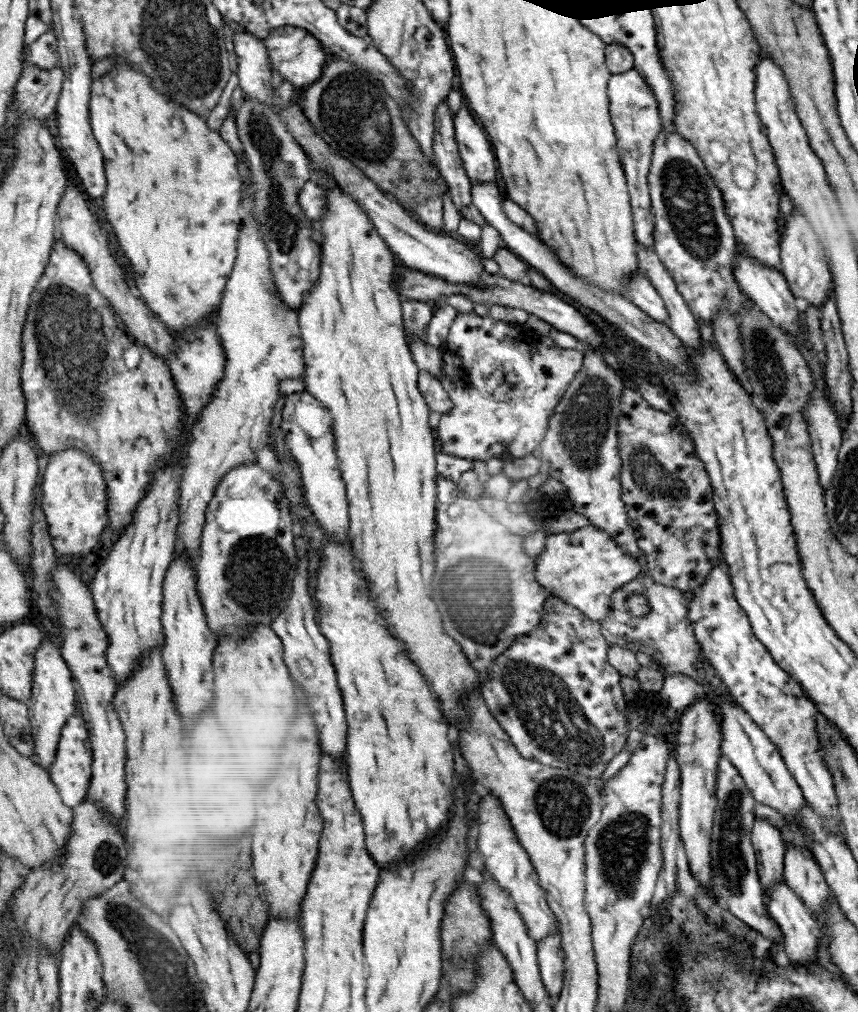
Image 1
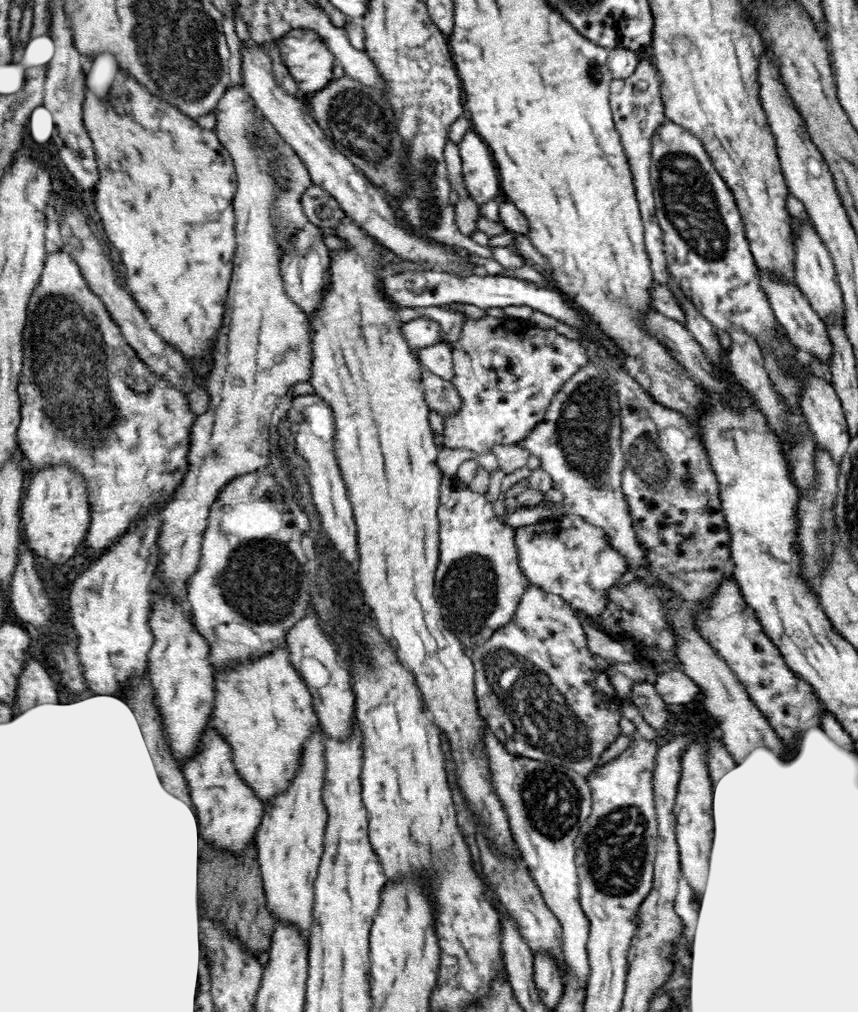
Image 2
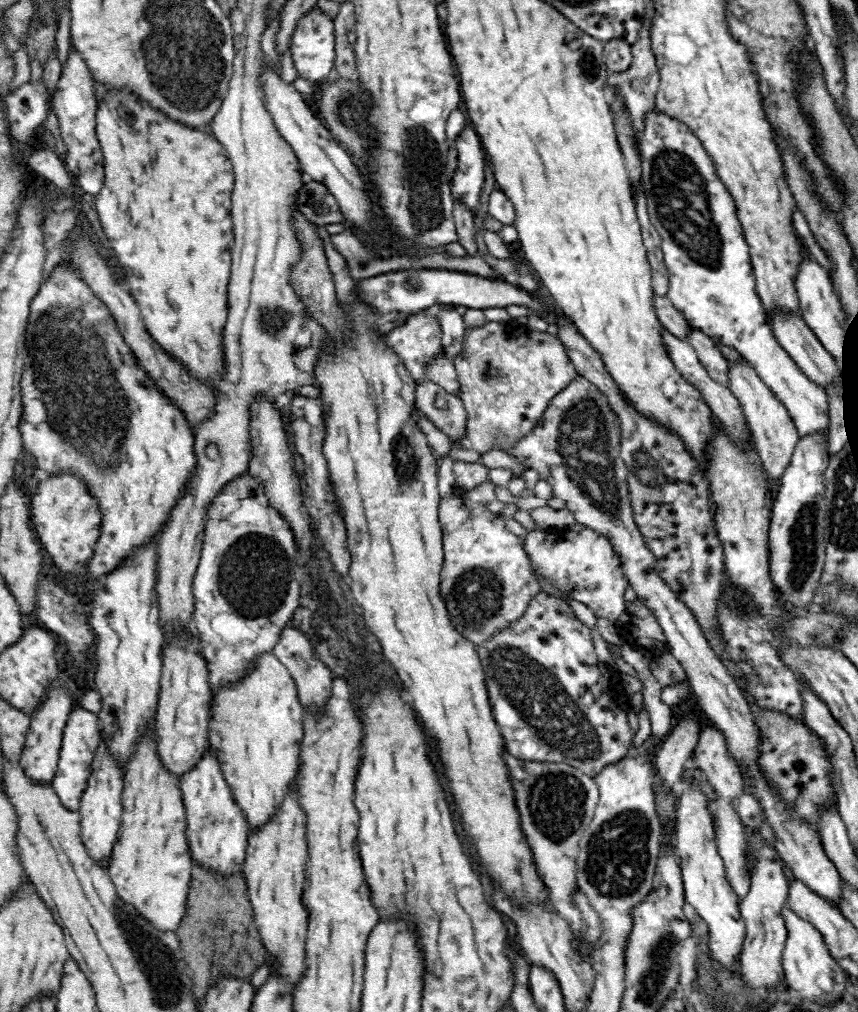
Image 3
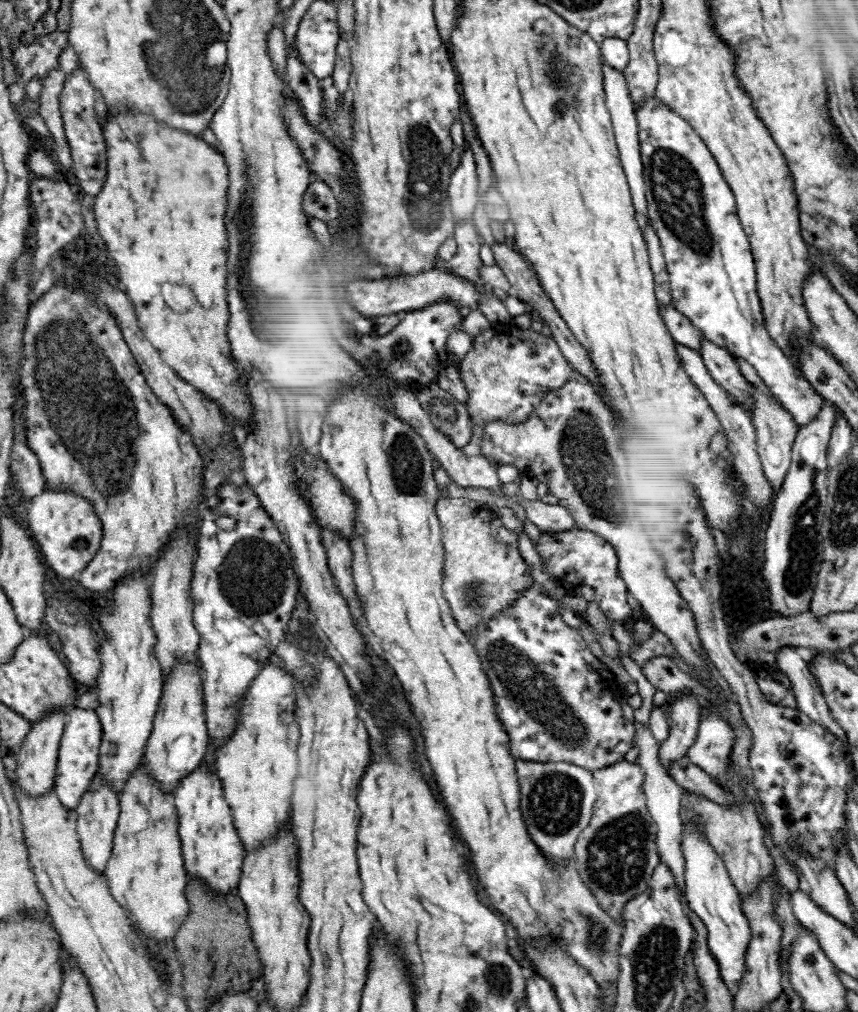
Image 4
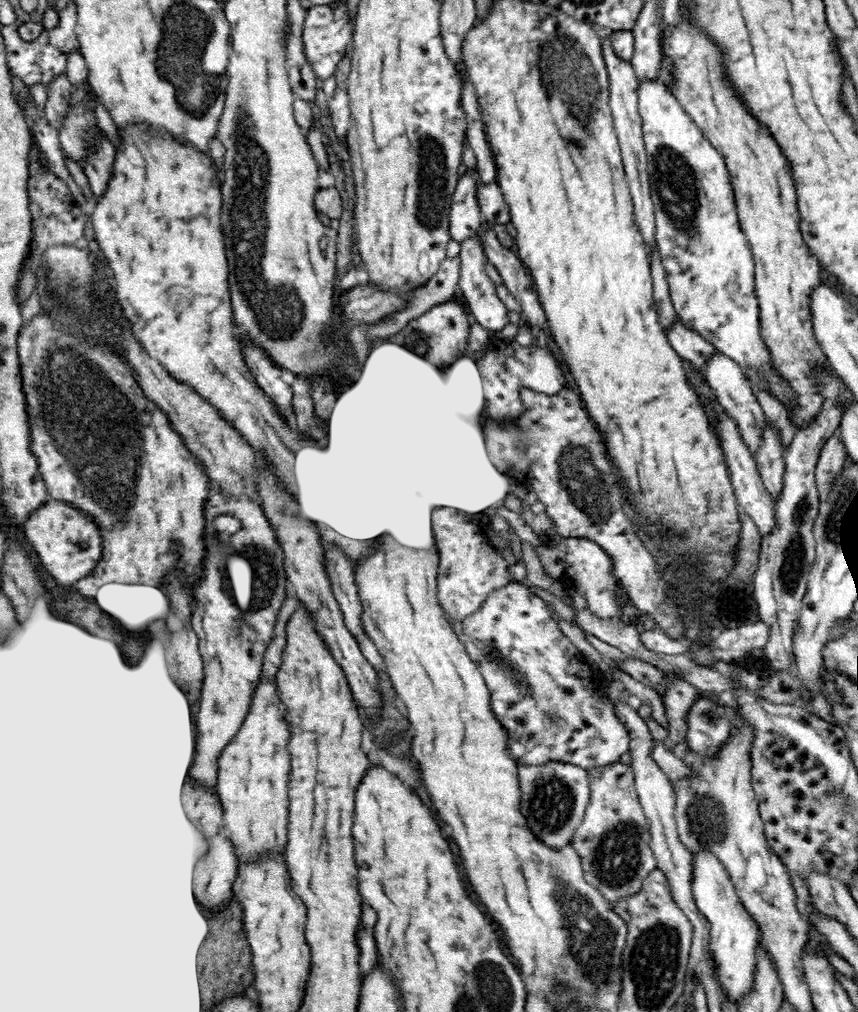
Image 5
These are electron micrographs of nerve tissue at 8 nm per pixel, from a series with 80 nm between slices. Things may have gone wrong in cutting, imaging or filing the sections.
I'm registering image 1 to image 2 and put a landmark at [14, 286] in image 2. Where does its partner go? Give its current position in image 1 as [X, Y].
[17, 286]

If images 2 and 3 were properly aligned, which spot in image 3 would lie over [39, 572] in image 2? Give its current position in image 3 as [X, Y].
[59, 571]

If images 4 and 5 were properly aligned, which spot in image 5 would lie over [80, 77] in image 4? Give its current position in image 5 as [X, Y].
[83, 73]

